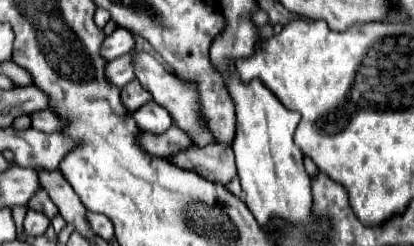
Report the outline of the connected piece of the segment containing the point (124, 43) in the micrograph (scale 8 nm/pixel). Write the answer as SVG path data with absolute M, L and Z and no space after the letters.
M118 27L112 35L108 35L108 37L104 39L104 43L102 43L102 47L100 47L100 57L106 59L106 61L112 61L112 59L116 59L116 57L120 57L120 55L130 53L132 49L134 49L134 39L132 39L132 35L130 35L126 29Z

